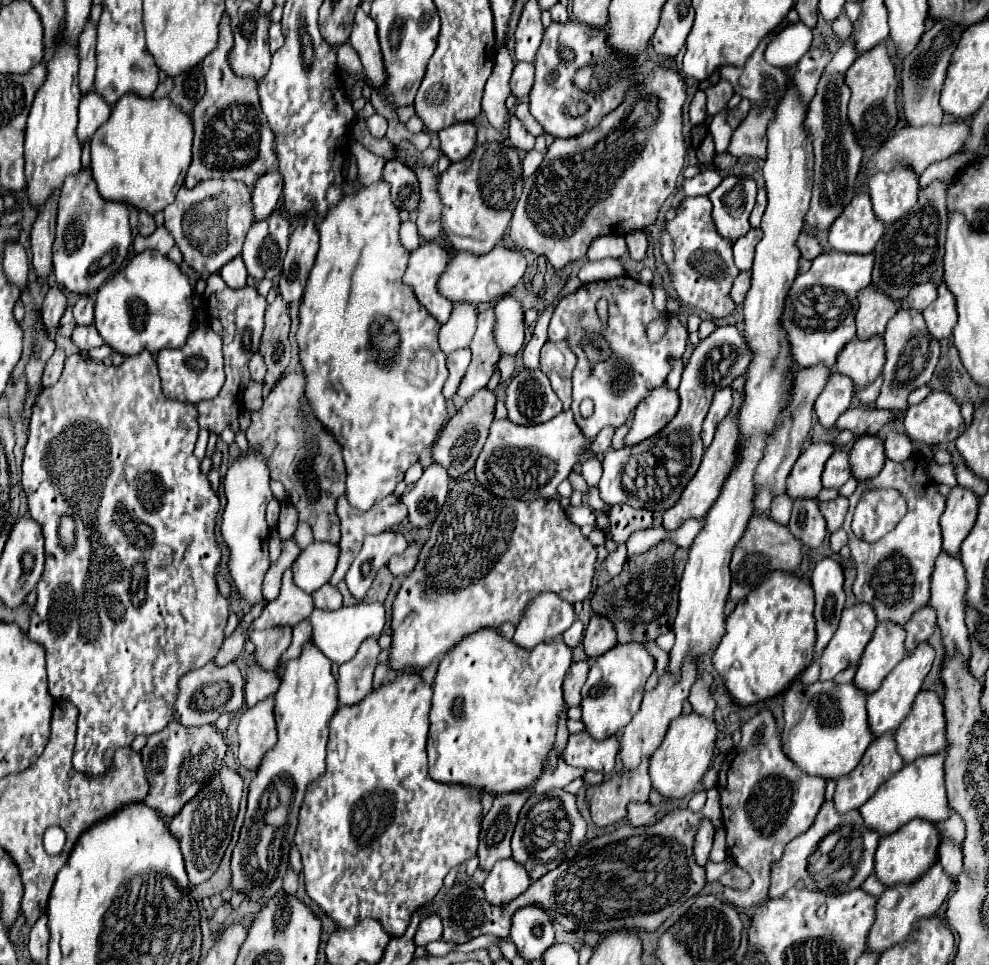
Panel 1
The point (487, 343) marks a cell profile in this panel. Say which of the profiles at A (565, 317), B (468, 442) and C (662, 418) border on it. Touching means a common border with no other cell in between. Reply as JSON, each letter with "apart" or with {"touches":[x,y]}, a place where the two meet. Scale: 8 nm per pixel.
{"A":"apart","B":{"touches":[476,391]},"C":"apart"}

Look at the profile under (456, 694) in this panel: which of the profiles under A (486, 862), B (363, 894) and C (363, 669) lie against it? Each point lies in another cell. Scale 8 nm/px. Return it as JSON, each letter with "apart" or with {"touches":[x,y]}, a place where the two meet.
{"A":{"touches":[513,791]},"B":{"touches":[427,753]},"C":"apart"}

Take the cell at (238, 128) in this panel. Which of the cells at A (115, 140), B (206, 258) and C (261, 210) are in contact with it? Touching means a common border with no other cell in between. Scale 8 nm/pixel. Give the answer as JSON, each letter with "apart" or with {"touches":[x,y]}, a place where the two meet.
{"A":{"touches":[191,147]},"B":{"touches":[218,178]},"C":{"touches":[262,175]}}

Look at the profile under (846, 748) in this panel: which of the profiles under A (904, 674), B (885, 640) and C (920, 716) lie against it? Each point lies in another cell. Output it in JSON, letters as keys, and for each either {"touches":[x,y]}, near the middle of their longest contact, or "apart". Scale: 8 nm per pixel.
{"A":{"touches":[868,717]},"B":{"touches":[860,689]},"C":"apart"}

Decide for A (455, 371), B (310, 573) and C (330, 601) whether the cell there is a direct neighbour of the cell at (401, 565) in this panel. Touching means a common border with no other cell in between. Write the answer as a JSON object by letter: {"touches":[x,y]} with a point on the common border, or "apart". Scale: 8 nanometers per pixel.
{"A":"apart","B":"apart","C":"apart"}

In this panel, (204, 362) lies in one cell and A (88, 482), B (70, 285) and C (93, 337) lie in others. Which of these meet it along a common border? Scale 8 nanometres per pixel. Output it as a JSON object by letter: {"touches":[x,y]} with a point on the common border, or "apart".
{"A":{"touches":[162,388]},"B":"apart","C":"apart"}

